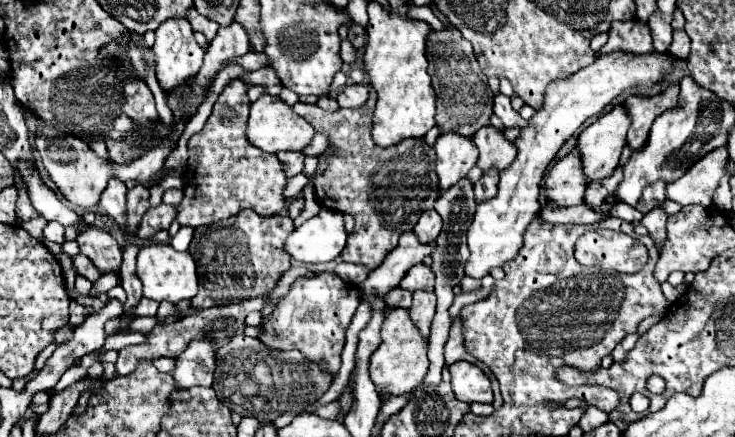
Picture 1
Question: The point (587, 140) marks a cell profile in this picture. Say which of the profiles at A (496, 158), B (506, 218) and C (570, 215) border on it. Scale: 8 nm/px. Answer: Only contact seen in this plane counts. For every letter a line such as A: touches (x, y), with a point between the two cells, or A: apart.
A: apart
B: touches (591, 120)
C: apart

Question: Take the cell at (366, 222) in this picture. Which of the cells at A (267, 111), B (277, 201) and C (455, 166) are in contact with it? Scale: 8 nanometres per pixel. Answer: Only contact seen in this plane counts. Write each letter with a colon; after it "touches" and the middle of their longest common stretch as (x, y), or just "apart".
A: touches (304, 119)
B: apart
C: touches (434, 169)

